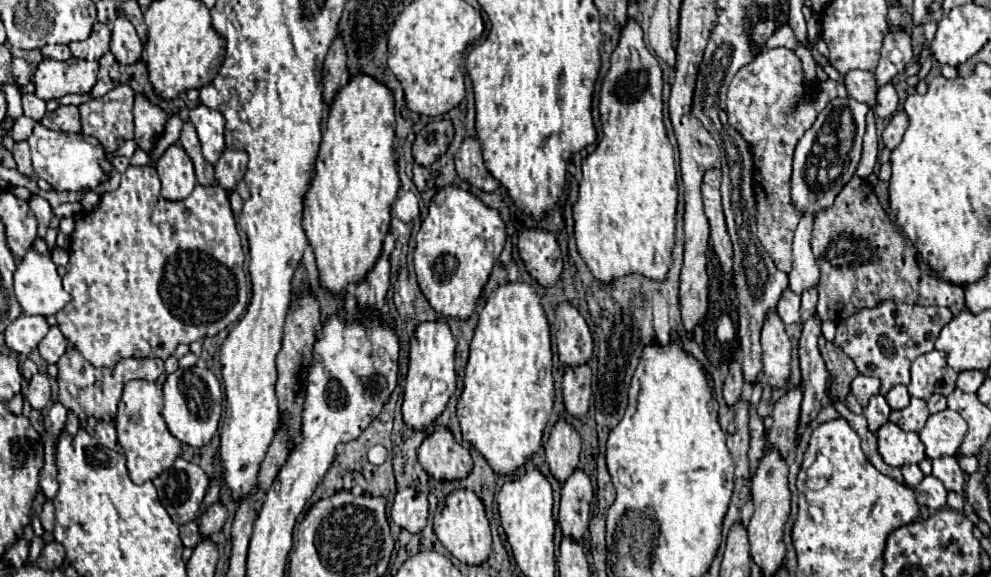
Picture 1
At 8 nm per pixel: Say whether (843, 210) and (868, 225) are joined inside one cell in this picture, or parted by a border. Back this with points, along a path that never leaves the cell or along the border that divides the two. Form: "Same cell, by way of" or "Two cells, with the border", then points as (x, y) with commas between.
Same cell, by way of (850, 220)

